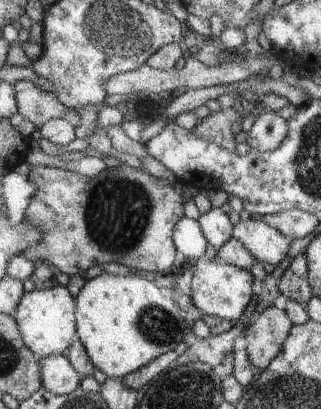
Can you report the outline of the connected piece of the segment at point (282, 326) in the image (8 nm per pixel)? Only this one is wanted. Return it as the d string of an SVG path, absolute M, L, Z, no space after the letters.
M275 306L260 314L244 332L248 342L245 351L250 363L261 371L266 369L282 351L284 341L292 327L286 313Z

